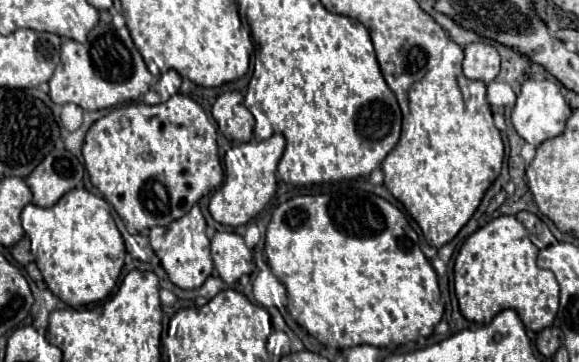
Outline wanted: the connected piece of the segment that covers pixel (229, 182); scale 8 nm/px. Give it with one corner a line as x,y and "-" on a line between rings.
275,133
273,137
265,141
247,141
233,145
225,153
225,181
223,185
213,193
209,203
209,213
215,221
237,227
245,225
249,219
253,219
275,195
277,189
277,165
285,149
285,137
281,133

